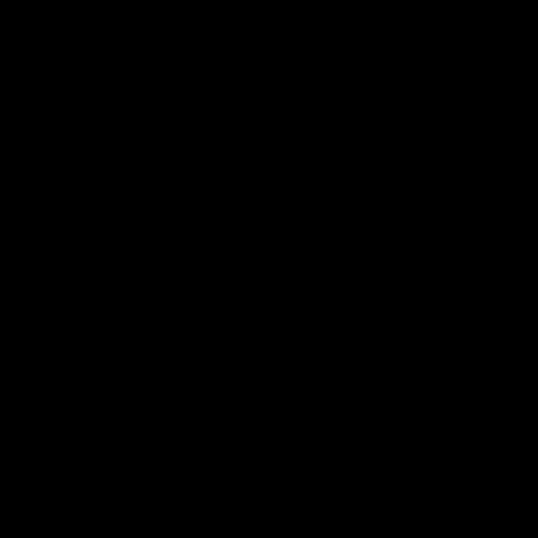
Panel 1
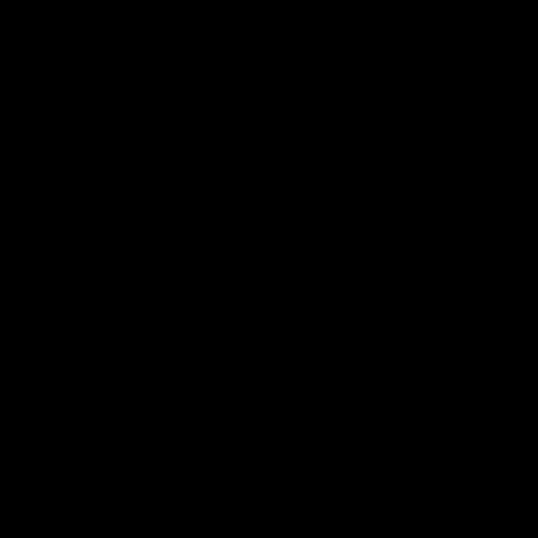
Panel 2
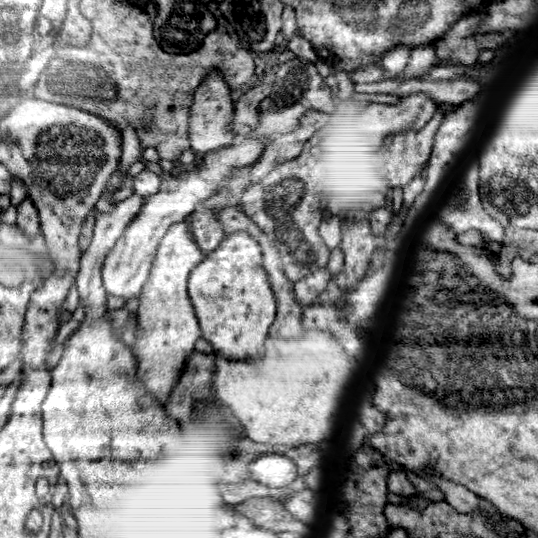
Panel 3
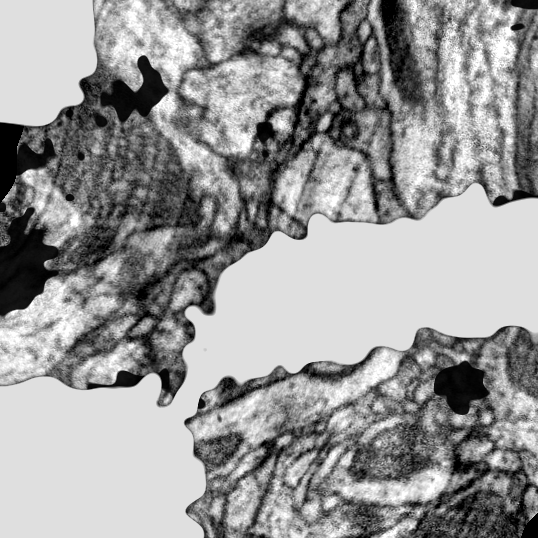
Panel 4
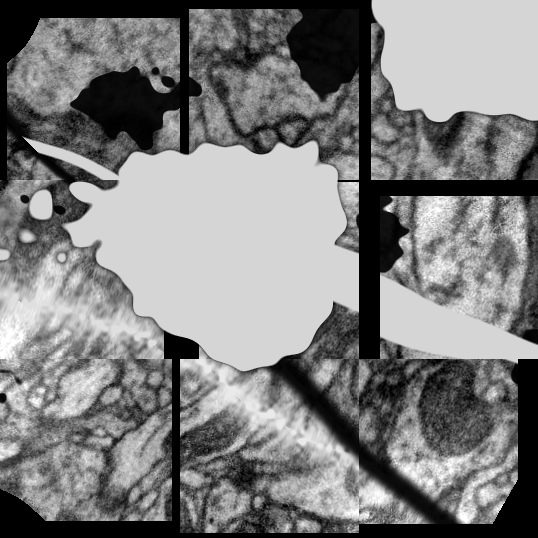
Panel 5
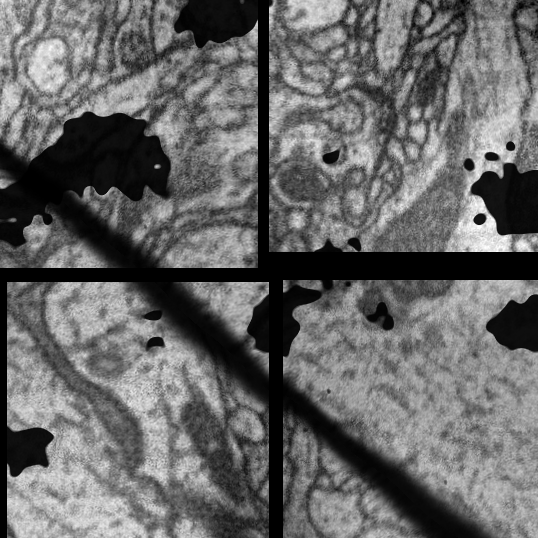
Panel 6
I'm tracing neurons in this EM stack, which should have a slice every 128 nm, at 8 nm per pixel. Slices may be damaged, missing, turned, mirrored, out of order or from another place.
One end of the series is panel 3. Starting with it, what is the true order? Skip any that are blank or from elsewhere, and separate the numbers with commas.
3, 4, 5, 6

